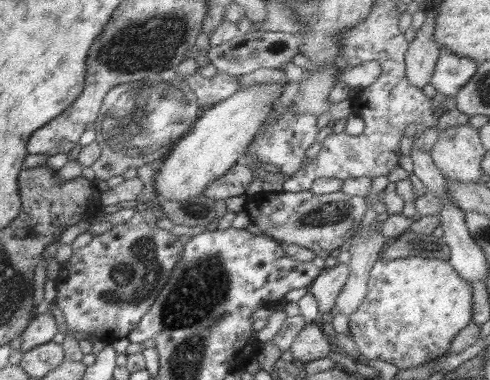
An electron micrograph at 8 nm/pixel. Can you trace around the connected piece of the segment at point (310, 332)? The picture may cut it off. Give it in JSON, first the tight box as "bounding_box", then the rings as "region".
{"bounding_box":[289,323,333,364],"region":[[[310,323],[305,324],[292,339],[289,352],[294,359],[305,364],[326,358],[333,349],[330,337],[322,331],[320,324]]]}

